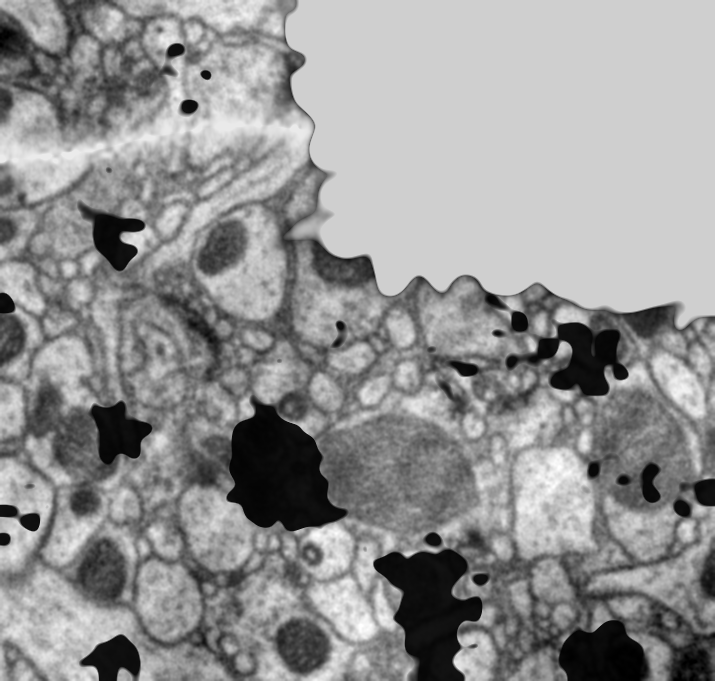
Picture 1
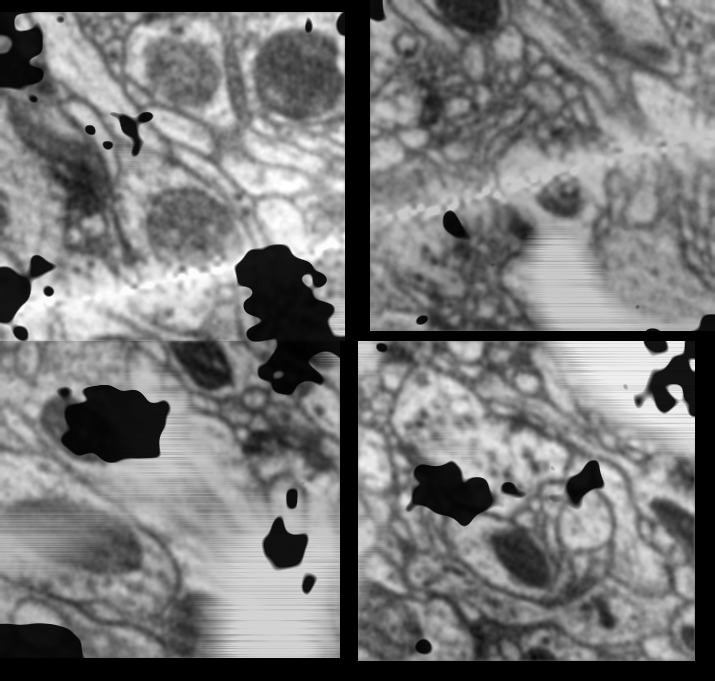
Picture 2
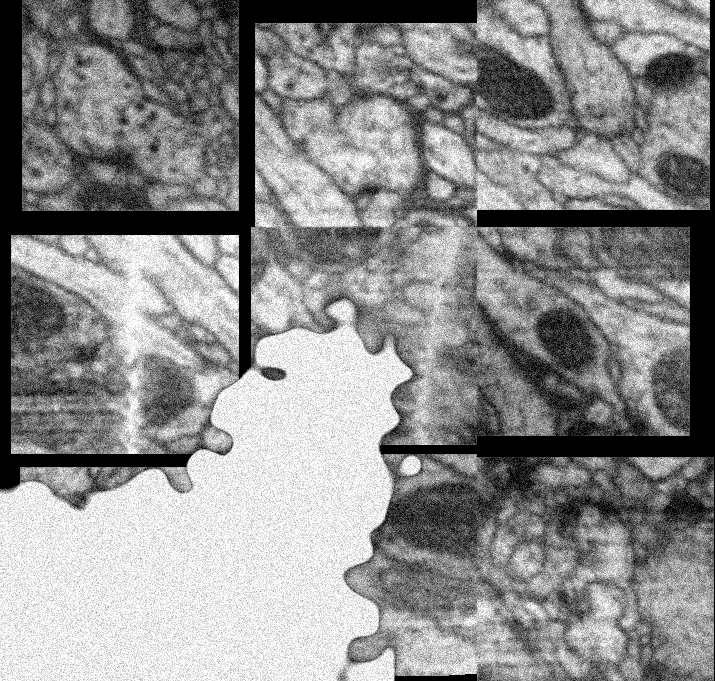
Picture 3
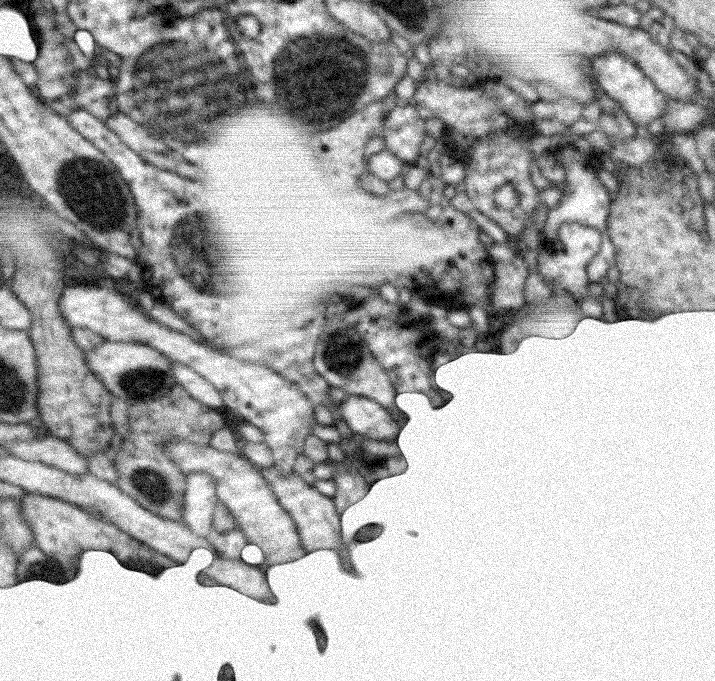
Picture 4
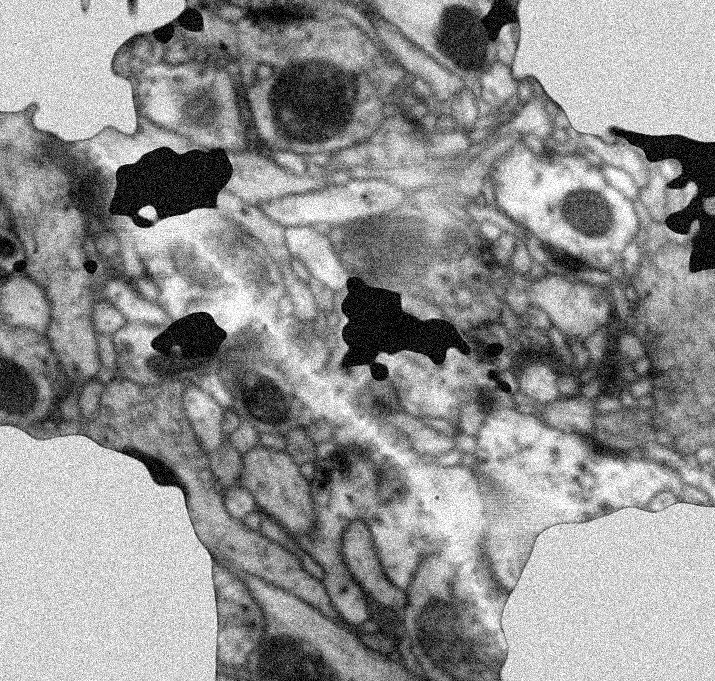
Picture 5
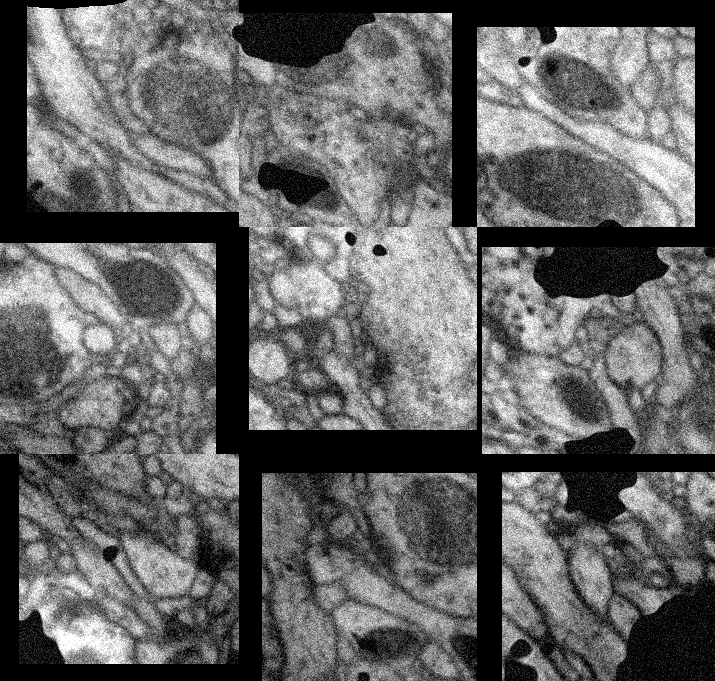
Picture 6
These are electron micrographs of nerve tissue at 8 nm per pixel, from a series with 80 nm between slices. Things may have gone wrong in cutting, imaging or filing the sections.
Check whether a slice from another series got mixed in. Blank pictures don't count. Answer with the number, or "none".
1

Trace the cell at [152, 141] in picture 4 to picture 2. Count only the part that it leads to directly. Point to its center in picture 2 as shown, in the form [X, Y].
[174, 127]

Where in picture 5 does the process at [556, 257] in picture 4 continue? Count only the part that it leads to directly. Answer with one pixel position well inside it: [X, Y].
[578, 311]

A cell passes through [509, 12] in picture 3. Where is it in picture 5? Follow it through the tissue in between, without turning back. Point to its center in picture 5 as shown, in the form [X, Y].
[23, 303]

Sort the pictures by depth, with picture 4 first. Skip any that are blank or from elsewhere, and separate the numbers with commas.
4, 3, 6, 2, 5

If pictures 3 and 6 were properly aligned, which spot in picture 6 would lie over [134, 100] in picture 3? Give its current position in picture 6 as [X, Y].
[508, 259]

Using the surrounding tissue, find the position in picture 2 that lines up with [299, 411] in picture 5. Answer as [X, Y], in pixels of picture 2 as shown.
[238, 375]

